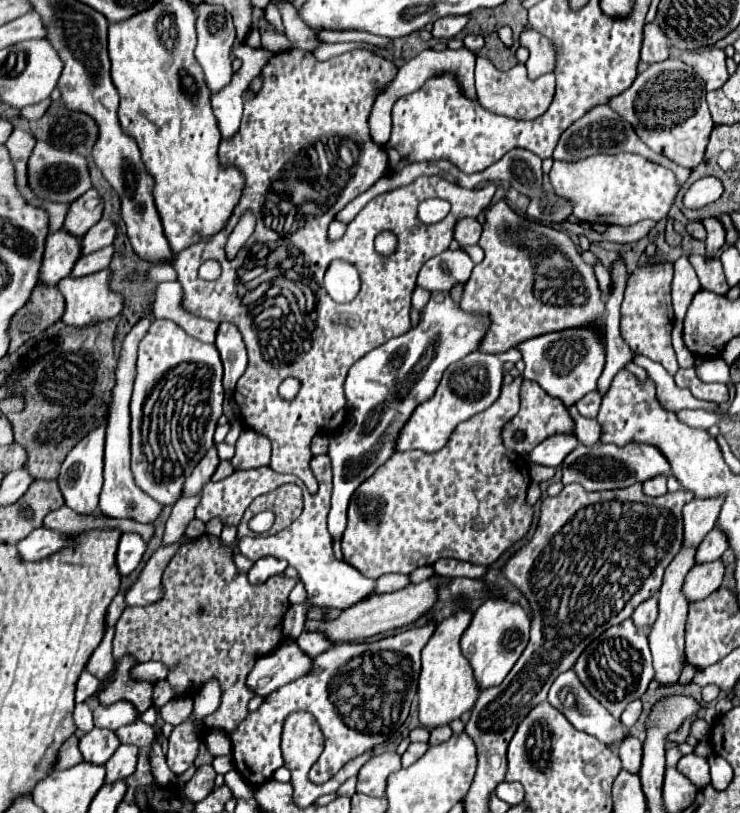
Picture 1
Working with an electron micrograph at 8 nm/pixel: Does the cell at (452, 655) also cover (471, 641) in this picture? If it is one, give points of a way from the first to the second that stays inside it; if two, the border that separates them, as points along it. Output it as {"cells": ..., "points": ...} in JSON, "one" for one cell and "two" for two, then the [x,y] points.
{"cells":"two","points":[[473,612],[471,624],[461,639],[461,649],[464,656],[470,661],[474,669],[475,681],[478,681],[479,689],[481,689]]}

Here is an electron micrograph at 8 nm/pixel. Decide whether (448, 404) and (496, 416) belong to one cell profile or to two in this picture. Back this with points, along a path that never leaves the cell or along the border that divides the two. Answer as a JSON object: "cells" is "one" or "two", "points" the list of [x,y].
{"cells":"two","points":[[447,445],[450,436],[462,422],[493,406],[494,402],[497,402],[497,399],[500,397],[501,392]]}

